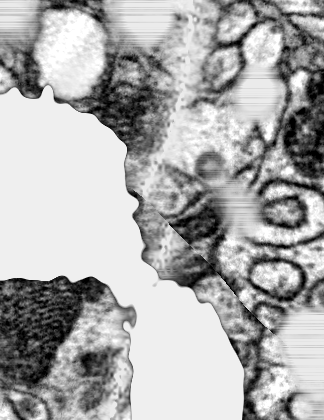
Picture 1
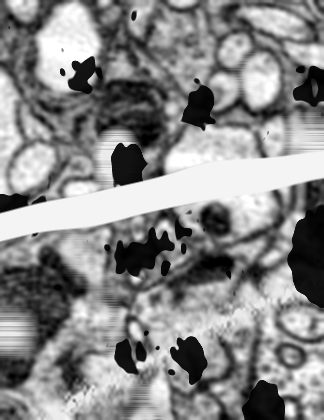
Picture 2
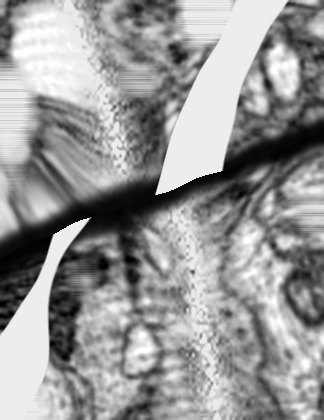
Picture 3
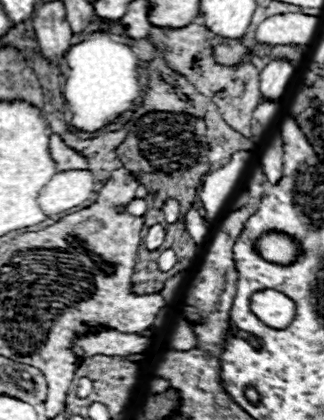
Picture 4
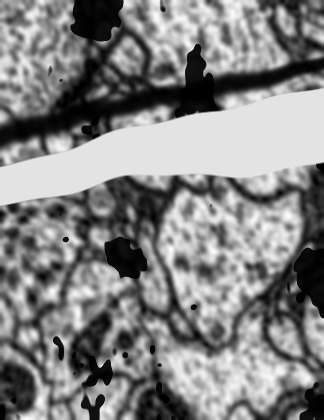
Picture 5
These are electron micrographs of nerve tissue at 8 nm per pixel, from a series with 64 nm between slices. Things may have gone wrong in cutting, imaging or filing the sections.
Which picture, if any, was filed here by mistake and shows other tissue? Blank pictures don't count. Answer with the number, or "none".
5

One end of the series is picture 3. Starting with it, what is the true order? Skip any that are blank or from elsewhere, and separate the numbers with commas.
3, 1, 2, 4

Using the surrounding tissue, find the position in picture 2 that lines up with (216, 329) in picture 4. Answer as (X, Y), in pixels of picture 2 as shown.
(255, 351)

